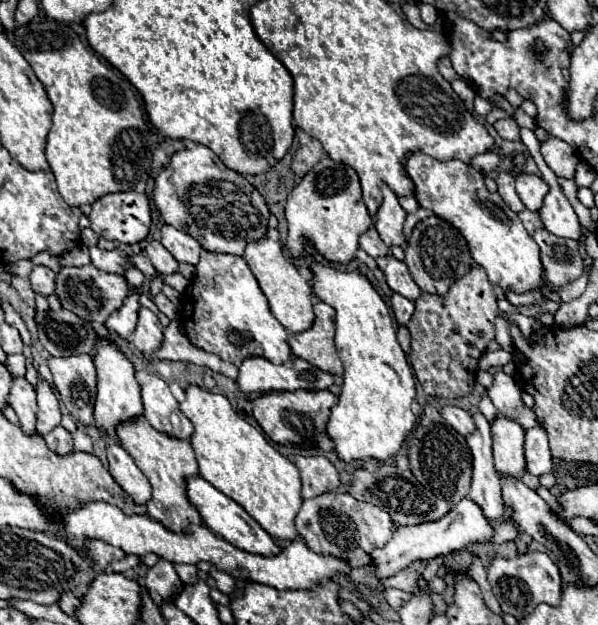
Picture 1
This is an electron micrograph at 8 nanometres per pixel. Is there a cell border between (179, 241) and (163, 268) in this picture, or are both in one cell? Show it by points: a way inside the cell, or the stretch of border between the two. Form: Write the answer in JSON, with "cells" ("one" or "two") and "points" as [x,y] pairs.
{"cells":"two","points":[[159,238],[164,248],[179,263]]}

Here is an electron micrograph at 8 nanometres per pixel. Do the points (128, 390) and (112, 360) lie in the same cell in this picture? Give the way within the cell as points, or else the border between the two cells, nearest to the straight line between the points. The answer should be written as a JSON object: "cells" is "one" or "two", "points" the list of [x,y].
{"cells":"one","points":[[131,388]]}

